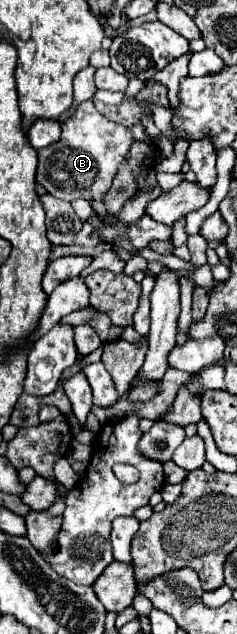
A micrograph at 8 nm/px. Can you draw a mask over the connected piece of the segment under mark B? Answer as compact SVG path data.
M94 101L78 103L76 111L62 123L60 141L44 151L38 151L38 171L36 181L56 199L72 201L72 199L98 199L102 201L106 191L110 189L112 177L120 165L120 161L128 155L132 145L132 133L108 121L94 107Z

